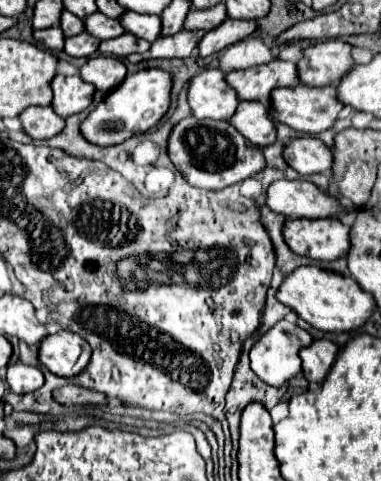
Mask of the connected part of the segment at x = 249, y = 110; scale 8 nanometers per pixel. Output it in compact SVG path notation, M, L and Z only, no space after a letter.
M240 102L236 114L230 118L232 126L256 146L268 146L276 140L274 120L268 114L268 108L260 102Z

